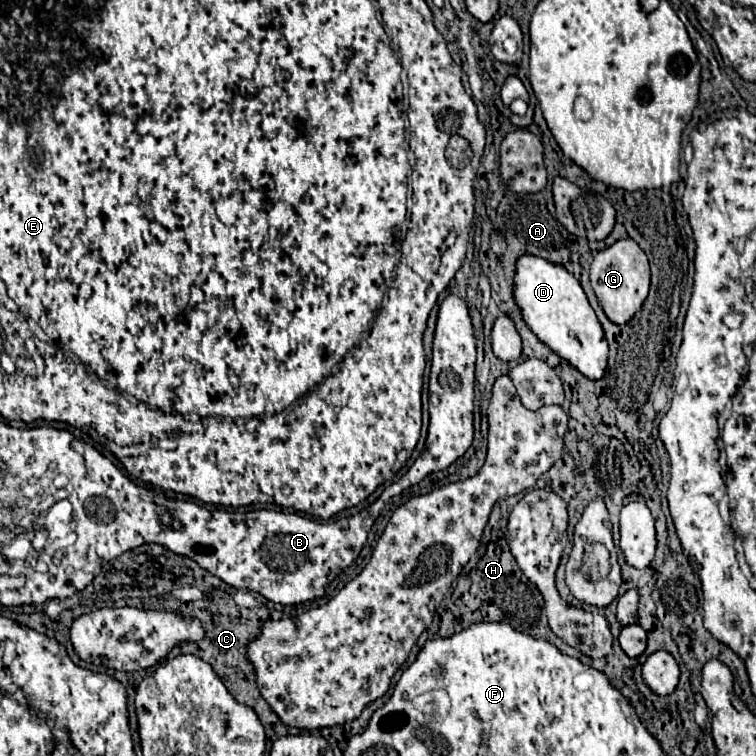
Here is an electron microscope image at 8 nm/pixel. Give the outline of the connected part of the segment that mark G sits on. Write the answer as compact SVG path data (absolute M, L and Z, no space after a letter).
M621 239L599 251L591 263L591 285L599 305L613 323L627 323L643 305L649 293L649 261L633 239Z

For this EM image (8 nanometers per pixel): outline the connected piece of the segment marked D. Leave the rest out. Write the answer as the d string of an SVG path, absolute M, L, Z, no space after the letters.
M521 255L515 261L513 297L521 309L527 327L553 349L561 359L573 365L587 379L601 379L607 367L607 341L603 327L587 301L581 283L559 263L547 261L537 255Z

